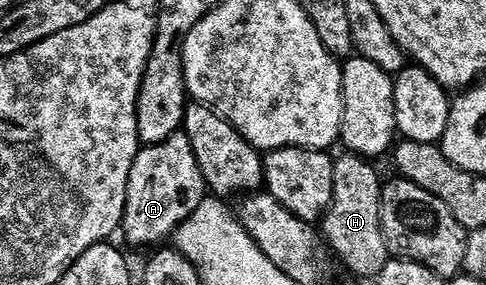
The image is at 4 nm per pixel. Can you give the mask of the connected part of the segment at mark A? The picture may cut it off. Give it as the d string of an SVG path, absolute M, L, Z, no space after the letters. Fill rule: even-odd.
M186 136L144 146L132 162L128 199L124 205L122 234L132 246L152 246L168 238L204 202L206 187L194 148Z

